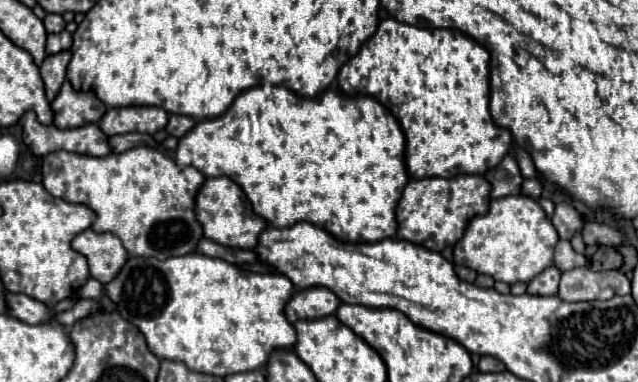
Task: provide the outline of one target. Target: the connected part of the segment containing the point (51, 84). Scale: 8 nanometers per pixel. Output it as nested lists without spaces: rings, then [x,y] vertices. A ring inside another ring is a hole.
[[[59,52],[53,56],[47,56],[45,62],[41,64],[41,78],[45,82],[45,94],[47,100],[53,102],[55,96],[59,94],[63,82],[65,82],[65,72],[71,60],[71,52]]]

